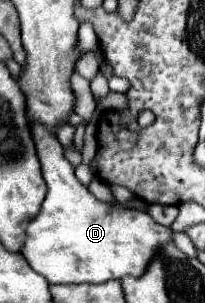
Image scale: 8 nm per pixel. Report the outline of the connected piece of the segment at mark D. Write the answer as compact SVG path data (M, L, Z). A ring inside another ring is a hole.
M33 121L31 133L33 133L33 141L35 141L37 155L41 161L43 179L45 179L49 191L41 205L41 211L27 227L27 241L25 241L25 247L21 249L27 263L39 275L43 275L49 283L105 283L111 279L121 279L125 275L141 277L145 273L145 269L149 269L149 261L153 261L153 257L157 255L161 245L173 243L173 231L169 227L163 227L157 221L153 221L151 215L145 211L97 201L89 193L89 189L83 187L75 179L75 173L73 173L75 169L65 159L63 147L57 141L55 133L49 131L39 121Z

